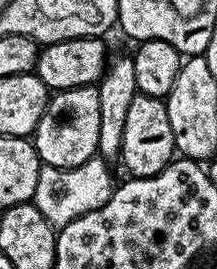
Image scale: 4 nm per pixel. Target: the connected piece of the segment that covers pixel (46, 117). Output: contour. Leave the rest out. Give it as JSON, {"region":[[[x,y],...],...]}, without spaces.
{"region":[[[97,85],[72,87],[57,90],[47,100],[44,115],[36,123],[32,140],[43,165],[60,167],[80,167],[95,157],[100,143],[100,95]]]}

